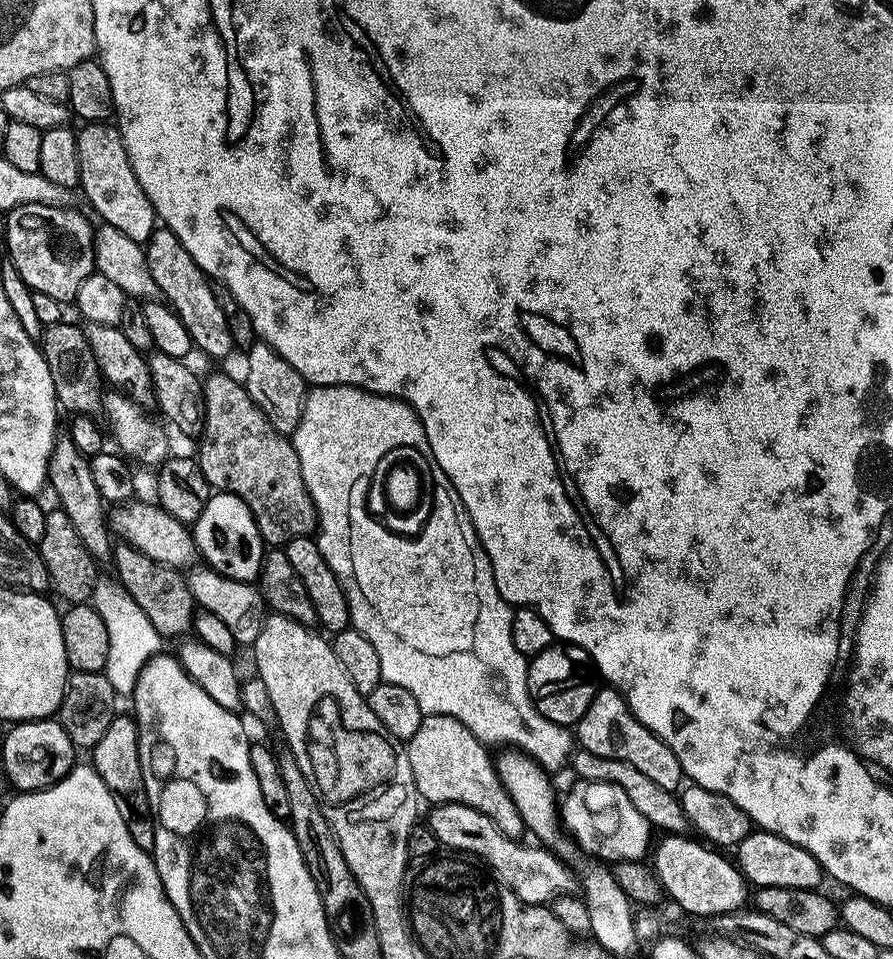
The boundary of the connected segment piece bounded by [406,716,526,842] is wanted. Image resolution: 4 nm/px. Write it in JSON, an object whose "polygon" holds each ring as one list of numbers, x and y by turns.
{"polygon":[[425,716,418,734,407,741,406,747,410,770,414,770,416,791,421,801,429,800,432,806,470,806,486,814,486,818,490,818,490,822,494,822,494,826,498,826,506,838,517,842,525,839,524,819,496,772,494,756,488,753,491,751,481,740,474,738,474,734,462,726,462,722,449,716]]}

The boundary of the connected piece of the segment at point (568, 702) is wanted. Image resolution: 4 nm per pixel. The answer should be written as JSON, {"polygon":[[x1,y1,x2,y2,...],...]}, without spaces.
{"polygon":[[553,646,531,657,528,665,528,685,534,706,550,722,569,730,575,729,580,720,586,718,586,710,590,710,590,702,594,702,598,691,597,673,587,663,584,665,582,661,575,660,571,654,567,647]]}

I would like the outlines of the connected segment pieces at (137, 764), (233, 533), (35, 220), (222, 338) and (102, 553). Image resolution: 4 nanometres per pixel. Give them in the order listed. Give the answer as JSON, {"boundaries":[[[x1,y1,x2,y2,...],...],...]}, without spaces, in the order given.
{"boundaries":[[[117,715,109,732,102,737,102,742,91,749,91,767,106,782,106,786,114,794,118,802,118,810,122,810,122,818,126,818,126,826,130,830,130,838,138,842,143,852,152,854,156,850,156,815,152,813,152,803,146,790,146,782,142,774,142,754,140,753,140,727,131,715]],[[231,494,213,495,202,518,194,525,194,535,197,553,211,571,243,584,259,581,266,545,246,502]],[[55,203,27,204,7,213,8,253,18,266,18,274,32,291,56,299,63,306,75,301,86,278,97,275,97,229,80,212,72,208,55,208]],[[161,227,148,239,146,245,150,274,154,274,154,282,158,282,160,296,169,308,176,313,176,317,186,326,193,345,200,348,212,360,224,360,234,352,230,326,226,322,226,314,218,306,218,298,214,298,213,281,190,258,186,246,170,229]],[[64,434,57,439,56,449,48,467,48,478,51,491,56,491,56,496,60,499,59,507,70,518,70,522,74,522,74,530,78,530,78,538,82,538,88,553,97,562,103,562,107,556,109,559,108,532,110,536,110,530,106,525,106,512,104,516,106,496,98,490,98,486,94,486,94,474,89,457,83,456,78,446,74,446,71,435]]]}

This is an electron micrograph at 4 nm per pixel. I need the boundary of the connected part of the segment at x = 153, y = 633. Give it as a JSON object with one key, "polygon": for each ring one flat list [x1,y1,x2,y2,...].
{"polygon":[[101,579,96,585,90,603,92,607,98,610,98,614,102,614,102,618,110,630,110,653,105,676,118,694,131,693,137,686,142,670,154,656,163,651,164,638,158,634,158,630,155,630,150,618,146,618,146,614,142,614,142,606,138,606,138,602,134,602,134,598,130,598,127,590,115,579]]}

